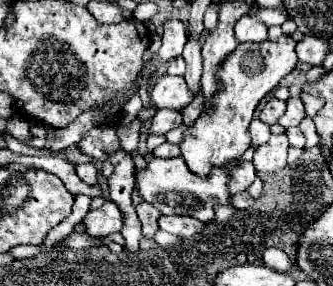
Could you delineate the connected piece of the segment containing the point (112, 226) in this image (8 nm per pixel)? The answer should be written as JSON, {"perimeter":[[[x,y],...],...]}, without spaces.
{"perimeter":[[[106,201],[100,209],[88,211],[88,215],[82,219],[84,233],[90,237],[106,237],[112,233],[120,233],[122,229],[122,213],[120,209],[112,203]]]}

